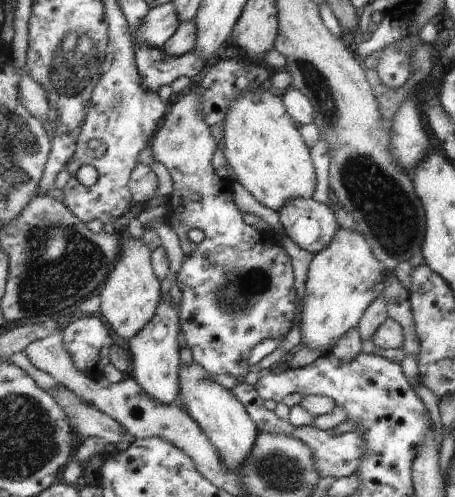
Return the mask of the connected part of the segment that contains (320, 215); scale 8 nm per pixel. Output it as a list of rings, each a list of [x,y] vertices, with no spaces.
[[[293,198],[277,210],[286,236],[300,248],[316,254],[332,240],[340,226],[329,204]]]

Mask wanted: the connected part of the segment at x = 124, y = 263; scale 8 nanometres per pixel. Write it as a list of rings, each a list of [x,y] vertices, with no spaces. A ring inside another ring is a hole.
[[[128,234],[124,236],[120,258],[111,272],[108,282],[101,290],[100,310],[115,332],[130,342],[148,326],[157,315],[162,295],[162,281],[153,265],[153,251],[144,240]]]

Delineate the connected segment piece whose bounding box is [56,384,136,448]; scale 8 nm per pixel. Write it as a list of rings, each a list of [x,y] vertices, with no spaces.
[[[60,384],[57,387],[56,398],[71,416],[71,423],[79,441],[90,436],[101,436],[108,443],[116,443],[122,448],[136,440],[117,418],[84,402],[72,389]]]

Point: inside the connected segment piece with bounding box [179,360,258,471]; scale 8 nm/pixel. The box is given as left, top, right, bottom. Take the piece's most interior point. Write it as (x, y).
(225, 420)

